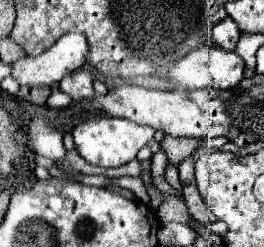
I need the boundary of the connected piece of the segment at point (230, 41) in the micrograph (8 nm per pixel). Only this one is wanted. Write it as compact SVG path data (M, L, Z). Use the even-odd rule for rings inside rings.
M225 19L225 21L219 21L215 27L213 27L213 41L219 45L219 47L223 47L223 49L227 49L227 51L233 51L235 49L235 45L237 45L237 41L239 41L239 35L241 35L241 31L239 31L239 27L233 23L233 19Z

